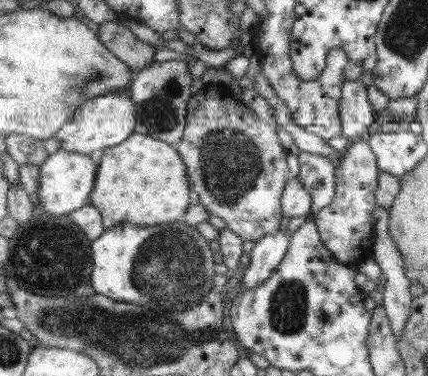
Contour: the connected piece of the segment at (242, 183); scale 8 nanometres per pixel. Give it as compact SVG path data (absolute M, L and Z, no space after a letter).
M206 86L188 102L188 123L184 137L176 145L188 168L192 190L198 193L199 203L214 217L220 217L232 232L243 241L255 244L265 236L273 235L281 228L283 220L282 196L291 179L287 156L289 150L281 144L277 124L259 124L249 105L239 99L229 102L229 92L217 98Z

